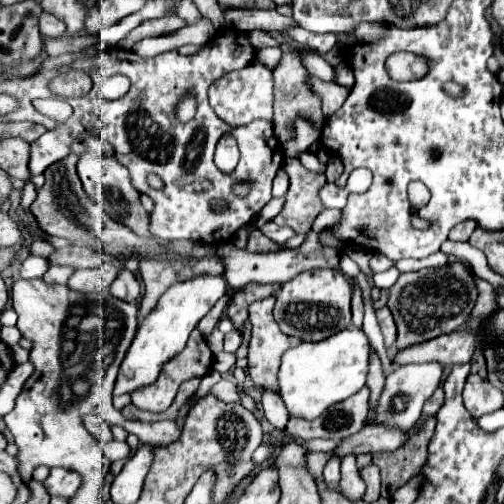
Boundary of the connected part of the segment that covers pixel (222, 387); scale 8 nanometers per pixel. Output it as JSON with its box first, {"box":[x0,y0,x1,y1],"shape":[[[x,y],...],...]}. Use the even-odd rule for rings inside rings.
{"box":[211,379,239,403],"shape":[[[221,379],[213,389],[211,389],[213,395],[217,395],[221,401],[225,403],[239,403],[239,395],[237,395],[237,387],[233,381],[229,379]]]}

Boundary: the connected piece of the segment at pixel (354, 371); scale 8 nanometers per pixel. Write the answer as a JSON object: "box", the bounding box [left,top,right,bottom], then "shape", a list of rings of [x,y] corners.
{"box":[277,329,369,419],"shape":[[[343,329],[317,343],[299,343],[293,349],[287,349],[281,359],[281,369],[277,375],[279,397],[283,399],[289,417],[317,419],[327,407],[345,401],[355,395],[367,379],[367,359],[369,359],[369,341],[363,329]]]}

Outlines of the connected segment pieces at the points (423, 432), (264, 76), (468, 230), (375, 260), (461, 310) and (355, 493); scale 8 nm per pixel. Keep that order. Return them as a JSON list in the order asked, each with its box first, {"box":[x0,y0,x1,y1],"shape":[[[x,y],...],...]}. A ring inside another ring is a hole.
[{"box":[357,417,435,497],"shape":[[[425,417],[425,419],[427,419],[427,423],[423,423],[423,427],[419,427],[419,431],[415,435],[411,435],[411,441],[407,441],[403,447],[399,447],[395,451],[365,453],[365,455],[357,457],[359,467],[369,465],[369,463],[381,467],[381,477],[383,477],[381,495],[383,497],[391,497],[391,493],[397,487],[407,483],[425,465],[427,445],[435,431],[435,417]]]},{"box":[209,59,273,127],"shape":[[[257,59],[247,65],[247,69],[231,71],[229,75],[223,75],[217,79],[209,89],[209,103],[215,109],[215,113],[231,127],[247,125],[255,119],[267,119],[273,123],[273,77],[271,71],[261,65]]]},{"box":[449,221,477,241],"shape":[[[463,221],[463,223],[459,223],[459,225],[455,225],[451,229],[449,239],[451,241],[469,241],[469,237],[471,237],[471,233],[473,233],[475,227],[477,227],[475,221]]]},{"box":[371,253,395,273],"shape":[[[373,253],[373,257],[371,257],[371,269],[373,269],[373,273],[387,271],[391,265],[395,265],[395,263],[389,261],[385,255],[381,255],[381,253]]]},{"box":[387,261,477,349],"shape":[[[451,261],[439,269],[421,269],[415,273],[401,273],[397,283],[389,289],[387,307],[397,323],[397,349],[423,343],[437,335],[455,331],[467,321],[477,299],[477,287],[471,269],[461,261]]]},{"box":[341,455,365,501],"shape":[[[353,455],[341,459],[341,493],[351,501],[361,501],[365,495],[365,483],[359,477]]]}]

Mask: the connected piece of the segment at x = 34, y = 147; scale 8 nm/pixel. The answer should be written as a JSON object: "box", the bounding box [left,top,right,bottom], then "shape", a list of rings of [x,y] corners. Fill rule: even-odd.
{"box":[29,123,71,175],"shape":[[[59,123],[55,129],[45,131],[37,141],[31,143],[31,157],[29,157],[29,173],[39,175],[51,163],[69,155],[71,133],[69,127]]]}

